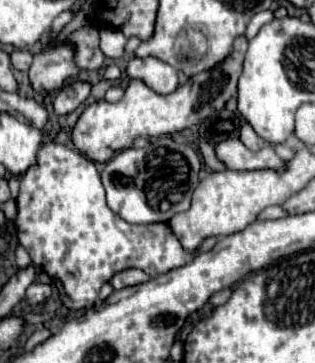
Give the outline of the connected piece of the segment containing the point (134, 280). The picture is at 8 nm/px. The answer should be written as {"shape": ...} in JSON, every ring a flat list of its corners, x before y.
{"shape":[[125,269,121,273,117,273,113,279,111,279,111,285,115,289,123,289,123,287,129,287,129,285,139,285,139,283,145,283,149,281,151,277,141,271,141,269]]}

